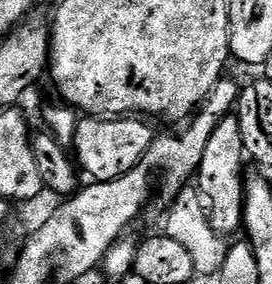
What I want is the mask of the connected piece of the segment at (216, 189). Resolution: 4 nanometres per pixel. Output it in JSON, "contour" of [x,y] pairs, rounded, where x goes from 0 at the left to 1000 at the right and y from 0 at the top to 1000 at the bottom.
{"contour":[[[857,401],[801,430],[801,458],[772,482],[757,514],[757,542],[743,542],[743,585],[728,609],[728,673],[750,694],[765,736],[772,796],[813,824],[882,817],[897,782],[897,620],[882,613],[904,581],[904,539],[890,500],[882,412]]]}

